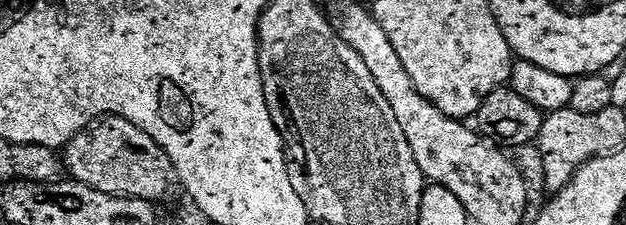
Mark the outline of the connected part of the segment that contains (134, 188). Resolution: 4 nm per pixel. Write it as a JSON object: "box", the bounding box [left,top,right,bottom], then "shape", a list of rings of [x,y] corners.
{"box":[63,115,175,204],"shape":[[[110,115],[98,126],[82,131],[63,148],[63,167],[70,180],[99,193],[156,204],[175,187],[175,170],[167,153],[137,123]]]}

